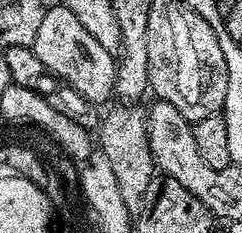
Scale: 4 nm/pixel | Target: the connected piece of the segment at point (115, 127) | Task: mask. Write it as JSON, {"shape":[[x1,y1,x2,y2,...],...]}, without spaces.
{"shape":[[120,103,116,107,116,109,110,110,107,115,105,112,103,116,98,129,98,147,108,159,108,163,111,164,124,205,128,207,130,215,136,217,143,207,148,184,156,176,156,166,147,139,146,118,148,115,143,106,134,103]]}

